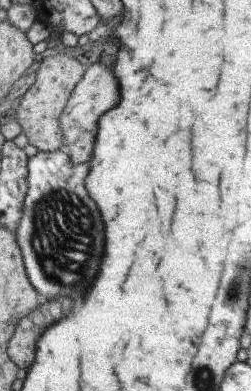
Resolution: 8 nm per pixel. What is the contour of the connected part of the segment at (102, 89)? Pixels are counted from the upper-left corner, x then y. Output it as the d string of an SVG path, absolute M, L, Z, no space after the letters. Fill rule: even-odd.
M93 64L87 67L87 71L77 85L72 96L69 98L68 107L65 108L60 117L61 127L64 133L64 145L73 163L87 163L93 157L93 145L97 139L97 129L99 129L99 117L117 107L121 103L121 91L119 83L113 77L111 69L105 65Z

